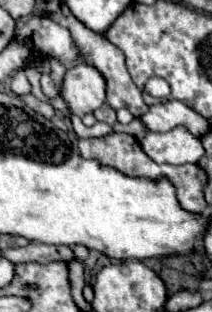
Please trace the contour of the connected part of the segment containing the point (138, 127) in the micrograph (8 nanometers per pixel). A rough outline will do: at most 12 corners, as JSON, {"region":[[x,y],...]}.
{"region":[[132,119],[128,125],[114,123],[114,131],[134,135],[138,141],[150,129],[142,119]]}

